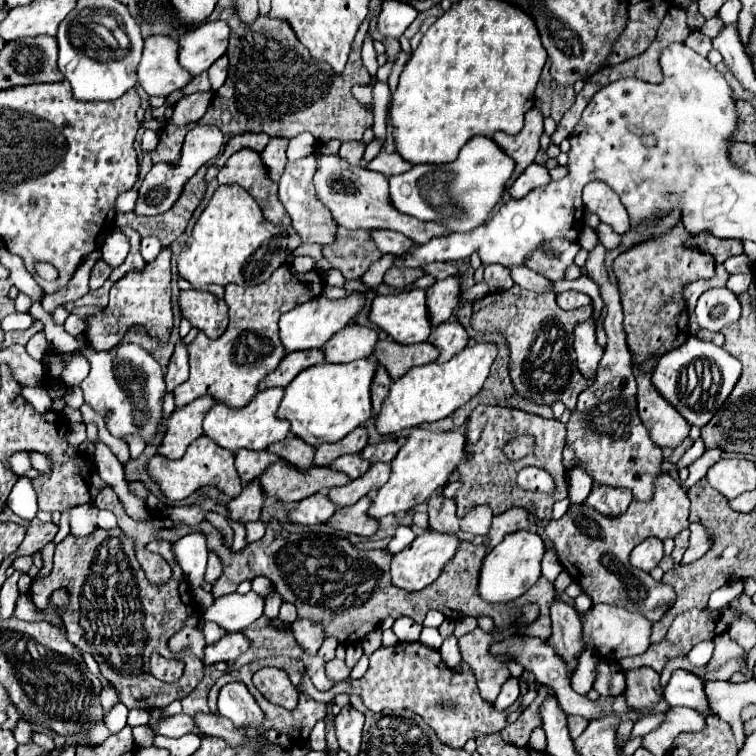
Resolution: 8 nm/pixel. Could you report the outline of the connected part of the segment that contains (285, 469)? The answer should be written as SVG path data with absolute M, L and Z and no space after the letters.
M274 462L260 476L260 486L266 496L274 496L276 500L290 504L300 502L316 492L326 492L332 486L348 484L348 476L342 472L334 472L332 468L312 466L310 470L292 470L288 462Z

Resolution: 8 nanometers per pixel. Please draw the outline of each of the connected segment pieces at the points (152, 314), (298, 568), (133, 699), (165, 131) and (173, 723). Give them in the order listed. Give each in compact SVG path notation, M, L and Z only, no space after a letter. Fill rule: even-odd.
M162 248L158 258L154 262L148 262L142 272L128 272L122 280L118 280L110 290L110 304L100 314L88 318L86 322L88 322L86 340L96 352L118 346L124 334L134 326L146 328L148 336L152 336L160 344L168 344L172 332L170 248Z
M206 520L200 522L196 528L186 526L172 526L164 528L164 540L180 540L186 534L202 532L206 534L206 546L210 552L218 554L222 562L222 574L212 584L214 598L226 596L236 592L238 584L244 580L254 580L256 576L266 576L274 590L282 596L284 602L290 602L298 608L300 618L320 620L326 628L328 636L336 636L342 644L352 644L364 640L368 632L372 632L386 616L400 618L408 616L416 622L422 622L428 610L440 610L446 618L450 618L450 610L456 618L464 616L490 616L498 628L508 628L510 624L520 618L520 610L528 602L540 604L540 614L534 624L524 626L520 634L539 637L547 640L551 636L550 604L554 600L554 586L544 576L538 578L536 586L524 592L516 602L506 604L492 604L484 602L480 594L476 594L480 566L486 556L486 548L480 544L472 544L470 540L462 540L454 558L444 566L441 576L436 582L426 586L420 592L406 592L396 590L390 584L390 560L392 554L384 550L356 550L346 538L328 536L328 534L312 534L312 538L300 540L300 536L292 536L280 528L276 520L268 522L264 538L258 542L248 544L242 552L232 552L222 544L222 536L214 530ZM542 632L542 634L540 634Z
M96 528L84 538L68 536L62 544L56 546L52 572L34 580L30 586L30 596L36 608L44 610L48 606L50 594L58 588L68 590L70 598L62 612L62 624L66 628L68 642L94 656L102 676L112 682L120 694L120 702L128 710L164 708L172 700L186 698L204 678L200 658L188 650L180 654L168 654L164 644L158 648L162 656L184 662L182 678L174 684L160 682L150 674L148 666L150 656L156 650L156 642L168 642L168 638L184 626L186 618L198 612L198 604L192 598L180 568L178 572L172 572L166 584L150 584L140 562L136 560L132 540L110 538L108 530Z
M166 124L160 130L160 142L158 146L150 152L152 154L152 162L176 162L180 158L180 148L182 148L182 140L184 134L188 132L188 126L180 126L174 128L172 124Z
M176 714L176 716L170 716L170 718L164 718L156 724L156 734L162 734L166 738L178 738L178 736L184 736L184 734L198 734L200 738L204 738L206 734L200 734L200 730L196 730L194 722L190 716L186 714Z

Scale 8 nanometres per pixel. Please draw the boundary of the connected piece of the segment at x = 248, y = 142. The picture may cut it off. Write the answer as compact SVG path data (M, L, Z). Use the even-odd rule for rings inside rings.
M240 134L240 136L234 136L234 138L230 138L228 140L228 144L224 146L224 152L214 160L214 166L218 166L218 168L222 168L224 166L224 162L234 154L234 152L238 152L238 150L242 150L242 148L250 148L250 150L254 150L254 152L262 152L264 148L266 148L266 144L268 144L268 136L266 134Z

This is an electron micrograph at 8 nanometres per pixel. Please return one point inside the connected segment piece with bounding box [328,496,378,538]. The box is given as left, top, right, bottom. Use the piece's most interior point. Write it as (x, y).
(353, 519)

